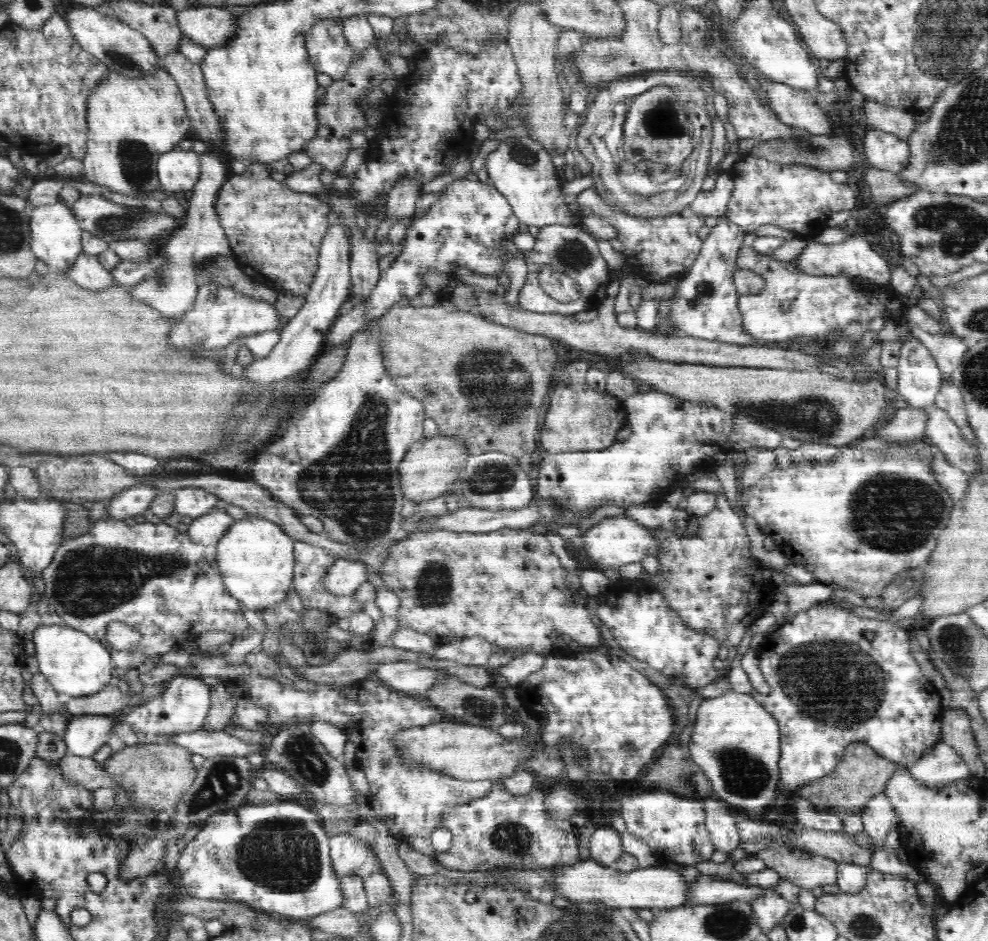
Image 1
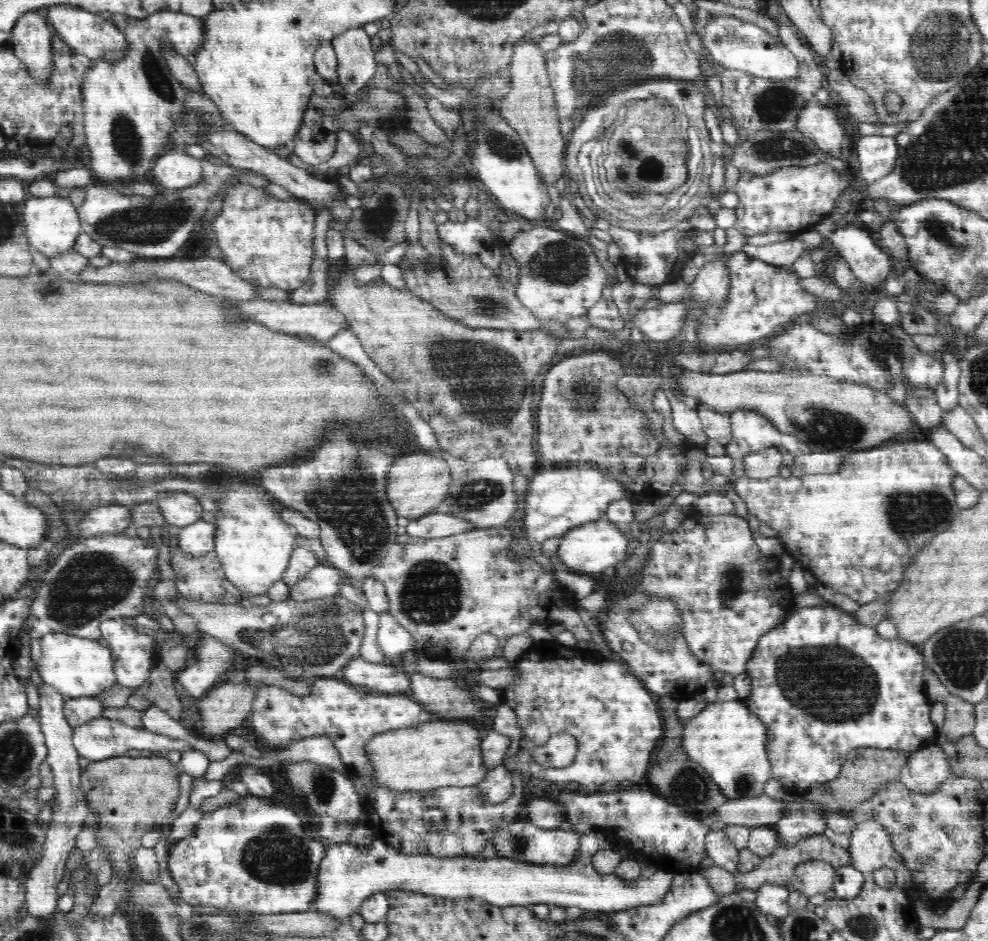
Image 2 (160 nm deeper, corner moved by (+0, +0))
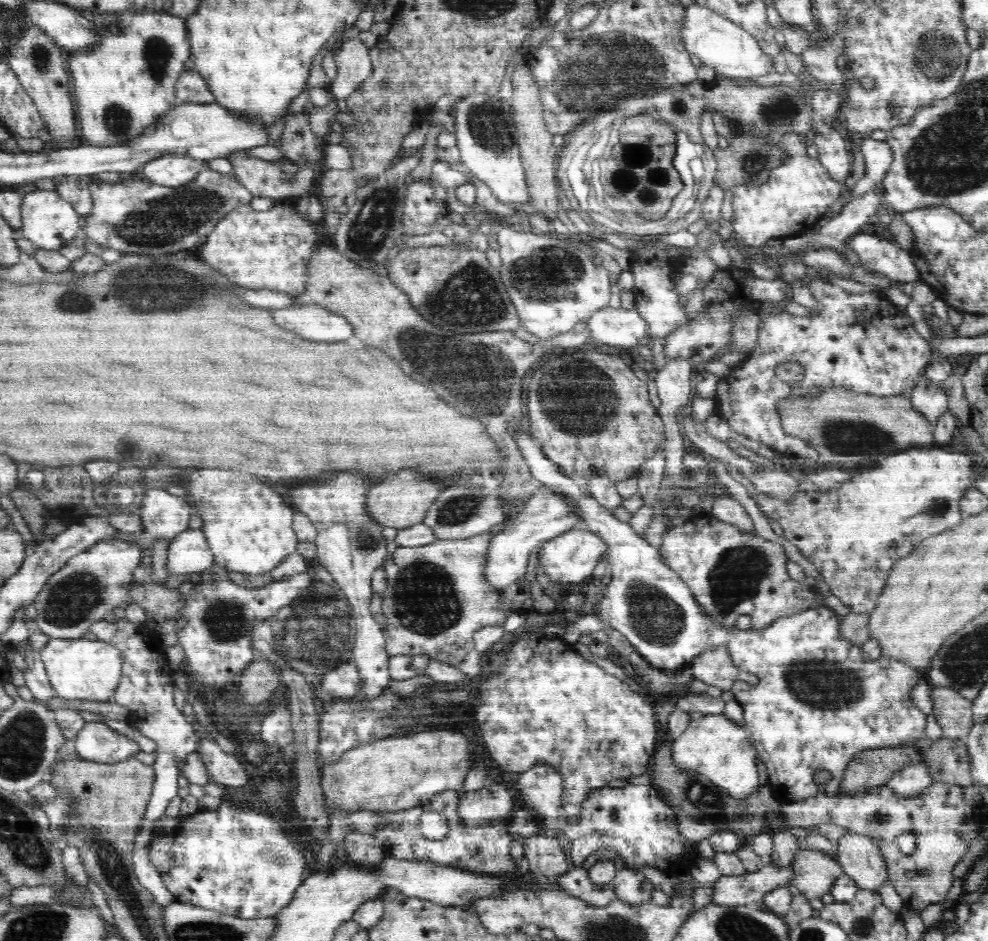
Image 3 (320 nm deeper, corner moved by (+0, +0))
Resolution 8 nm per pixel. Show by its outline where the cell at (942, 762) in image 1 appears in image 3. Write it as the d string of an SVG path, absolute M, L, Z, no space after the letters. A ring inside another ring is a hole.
M926 762L910 764L894 773L885 785L898 796L911 797L920 794L933 782Z

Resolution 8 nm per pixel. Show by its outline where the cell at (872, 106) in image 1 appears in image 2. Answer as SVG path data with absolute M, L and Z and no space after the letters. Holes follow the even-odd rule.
M823 69L828 86L837 92L838 98L844 100L848 112L859 120L859 123L882 124L877 122L873 101L864 89L854 86L840 69Z

